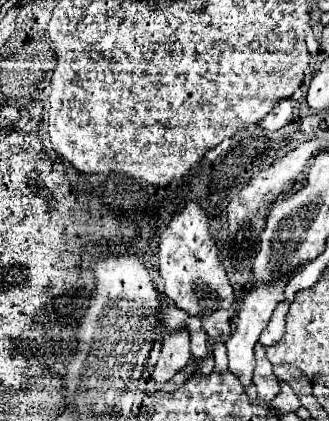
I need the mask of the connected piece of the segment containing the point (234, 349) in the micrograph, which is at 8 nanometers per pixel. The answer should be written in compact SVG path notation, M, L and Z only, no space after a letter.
M278 277L278 281L258 281L244 297L242 301L242 309L238 313L238 321L236 327L232 331L232 335L226 339L226 349L228 349L228 359L230 359L230 373L234 373L240 383L244 387L248 387L252 383L252 369L254 369L254 345L258 343L260 333L266 329L274 309L278 303L284 301L284 287L286 281L290 281L290 277Z

